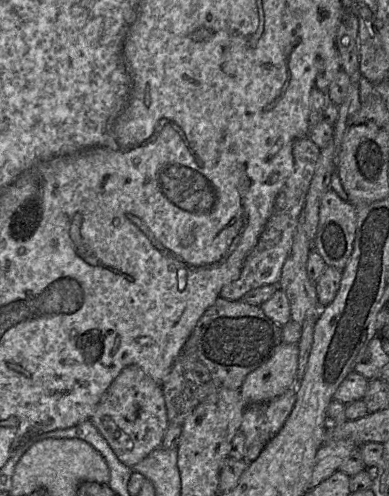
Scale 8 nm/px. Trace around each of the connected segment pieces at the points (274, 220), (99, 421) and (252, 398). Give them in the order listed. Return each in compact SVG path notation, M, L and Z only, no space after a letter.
M302 137L294 141L293 171L276 197L273 213L267 221L257 245L245 259L239 278L221 289L219 295L221 298L238 301L253 289L279 283L282 267L292 247L299 217L320 157L320 151L321 149L309 137Z
M136 365L124 368L102 396L90 421L106 439L117 458L132 468L161 446L168 429L162 384L156 383Z
M281 343L265 363L249 373L240 388L246 406L269 401L294 387L298 357L298 343Z

